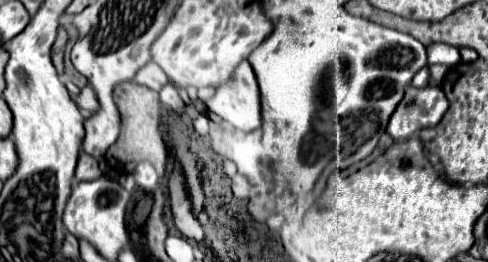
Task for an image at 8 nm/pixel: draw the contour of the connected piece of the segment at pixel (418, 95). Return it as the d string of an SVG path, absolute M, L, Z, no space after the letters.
M409 85L401 105L397 105L389 119L387 131L395 141L407 139L425 127L435 127L448 108L449 101L441 87L417 89Z

